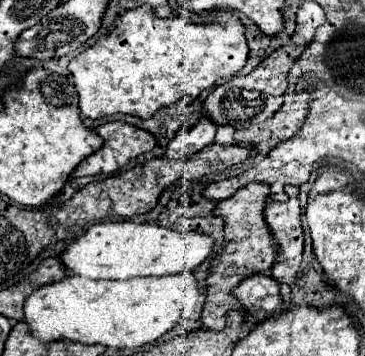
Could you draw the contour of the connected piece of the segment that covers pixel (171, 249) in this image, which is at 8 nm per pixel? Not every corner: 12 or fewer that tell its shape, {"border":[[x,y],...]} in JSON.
{"border":[[91,225],[59,255],[87,279],[195,271],[207,233]]}

